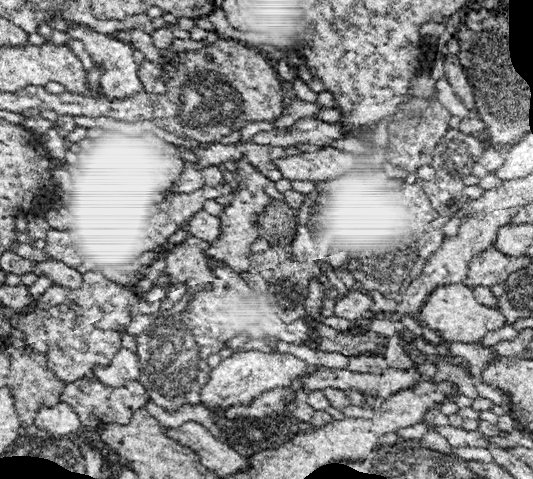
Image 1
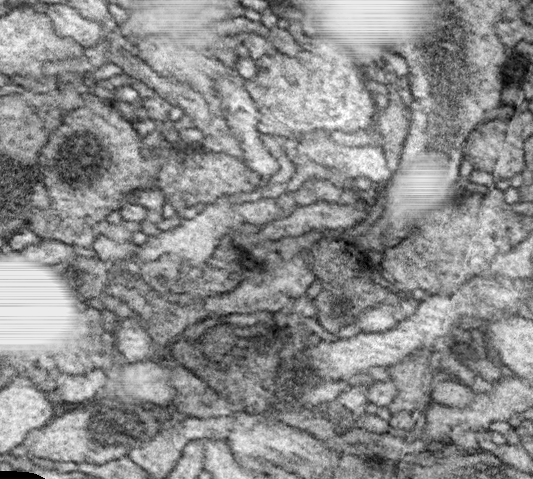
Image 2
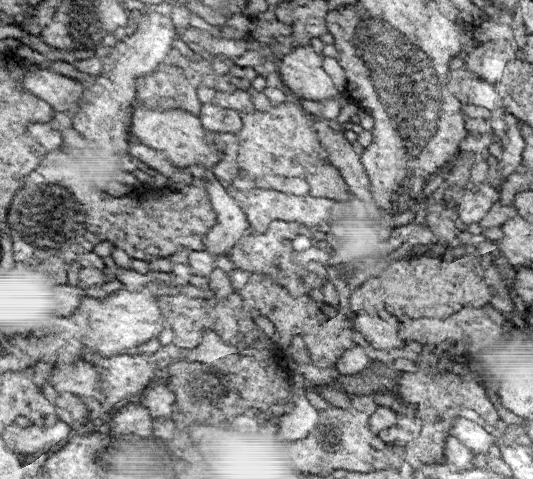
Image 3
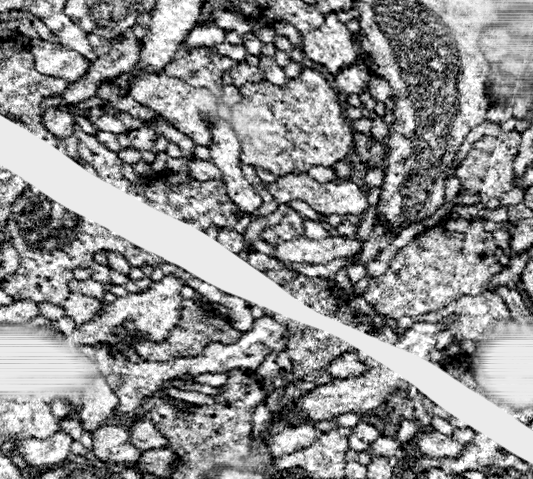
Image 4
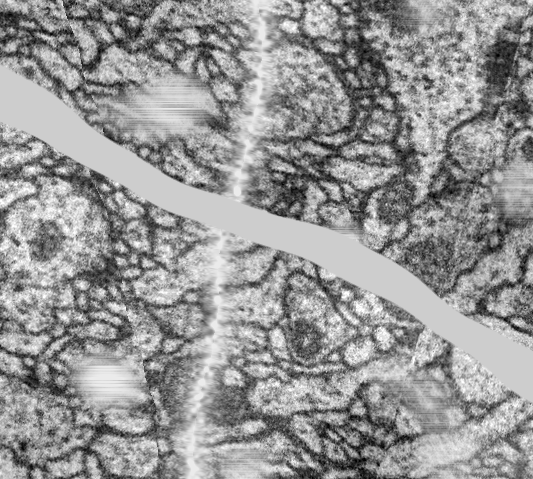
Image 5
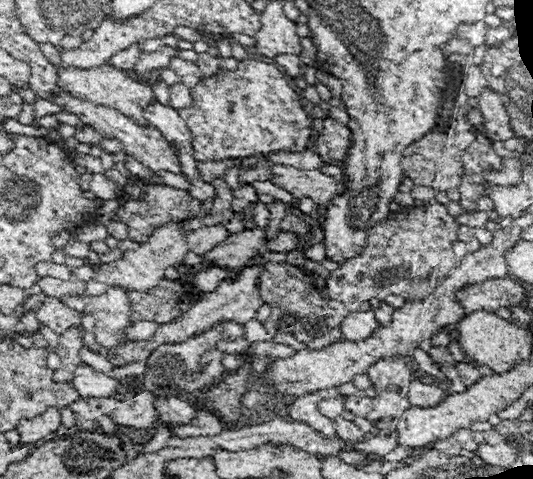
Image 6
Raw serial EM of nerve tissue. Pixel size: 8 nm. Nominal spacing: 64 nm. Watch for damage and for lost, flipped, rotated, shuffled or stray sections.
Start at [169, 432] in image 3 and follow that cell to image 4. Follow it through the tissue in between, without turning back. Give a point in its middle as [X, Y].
[159, 462]

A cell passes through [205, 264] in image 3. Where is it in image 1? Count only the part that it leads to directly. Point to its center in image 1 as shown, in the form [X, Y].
[206, 227]

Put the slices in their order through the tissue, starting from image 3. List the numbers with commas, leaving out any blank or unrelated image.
3, 4, 2, 6, 5, 1

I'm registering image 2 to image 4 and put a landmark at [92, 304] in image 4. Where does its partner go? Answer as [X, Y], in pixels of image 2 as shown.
[122, 245]

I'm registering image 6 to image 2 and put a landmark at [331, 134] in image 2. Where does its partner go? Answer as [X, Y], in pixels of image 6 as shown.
[269, 158]

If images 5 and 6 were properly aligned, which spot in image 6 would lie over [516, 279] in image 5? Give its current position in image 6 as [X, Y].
[506, 271]

